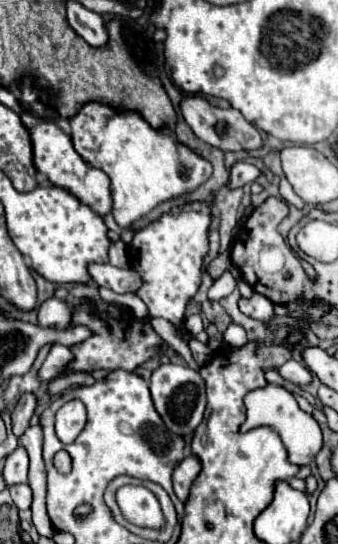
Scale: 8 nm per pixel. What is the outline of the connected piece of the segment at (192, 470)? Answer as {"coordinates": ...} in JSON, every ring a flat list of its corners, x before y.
{"coordinates":[[195,454,183,458,175,466,175,470,173,470,173,490,179,496,179,500,183,500,183,502,187,500,189,488,195,482,195,478,199,476,199,468,201,468,201,464,199,464,199,458]]}

